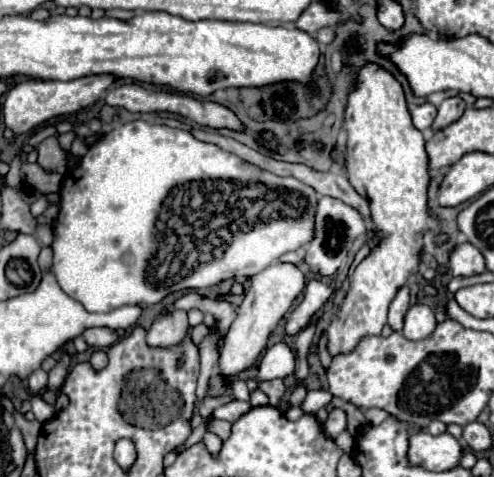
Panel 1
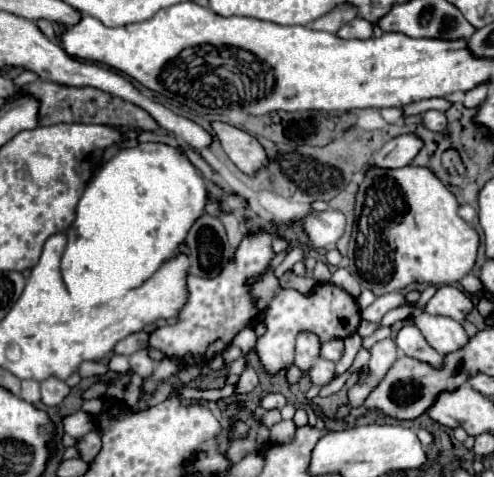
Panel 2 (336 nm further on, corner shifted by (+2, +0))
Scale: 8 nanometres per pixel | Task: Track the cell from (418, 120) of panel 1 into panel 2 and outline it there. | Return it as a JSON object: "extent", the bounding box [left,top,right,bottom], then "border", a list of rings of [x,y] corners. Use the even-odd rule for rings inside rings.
{"extent":[423,111,447,131],"border":[[[425,111],[423,113],[423,125],[431,131],[443,131],[447,127],[447,119],[445,113],[441,111]]]}

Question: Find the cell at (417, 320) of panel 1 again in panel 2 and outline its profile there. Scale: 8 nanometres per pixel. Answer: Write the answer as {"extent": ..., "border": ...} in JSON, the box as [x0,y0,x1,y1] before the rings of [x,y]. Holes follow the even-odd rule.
{"extent":[413,311,469,355],"border":[[[423,311],[417,319],[413,319],[413,323],[419,327],[425,341],[441,355],[461,349],[461,345],[465,345],[465,341],[469,339],[461,323],[453,321],[451,317],[429,315]]]}

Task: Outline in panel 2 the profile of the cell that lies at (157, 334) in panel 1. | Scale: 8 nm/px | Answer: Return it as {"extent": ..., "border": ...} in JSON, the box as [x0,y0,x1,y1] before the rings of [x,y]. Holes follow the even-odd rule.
{"extent":[129,349,153,377],"border":[[[139,349],[137,353],[133,353],[129,357],[129,365],[131,365],[133,373],[137,373],[139,377],[149,377],[153,371],[153,359],[149,357],[147,349]]]}

